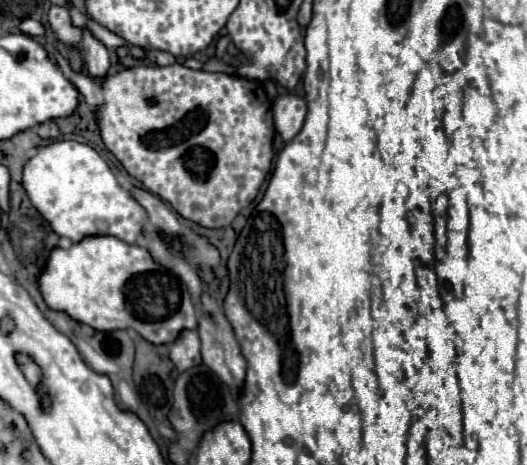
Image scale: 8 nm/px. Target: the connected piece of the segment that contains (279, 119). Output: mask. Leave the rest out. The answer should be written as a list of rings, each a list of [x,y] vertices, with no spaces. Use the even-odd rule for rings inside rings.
[[[280,94],[274,100],[274,124],[282,142],[292,140],[306,120],[306,100],[294,94]]]

